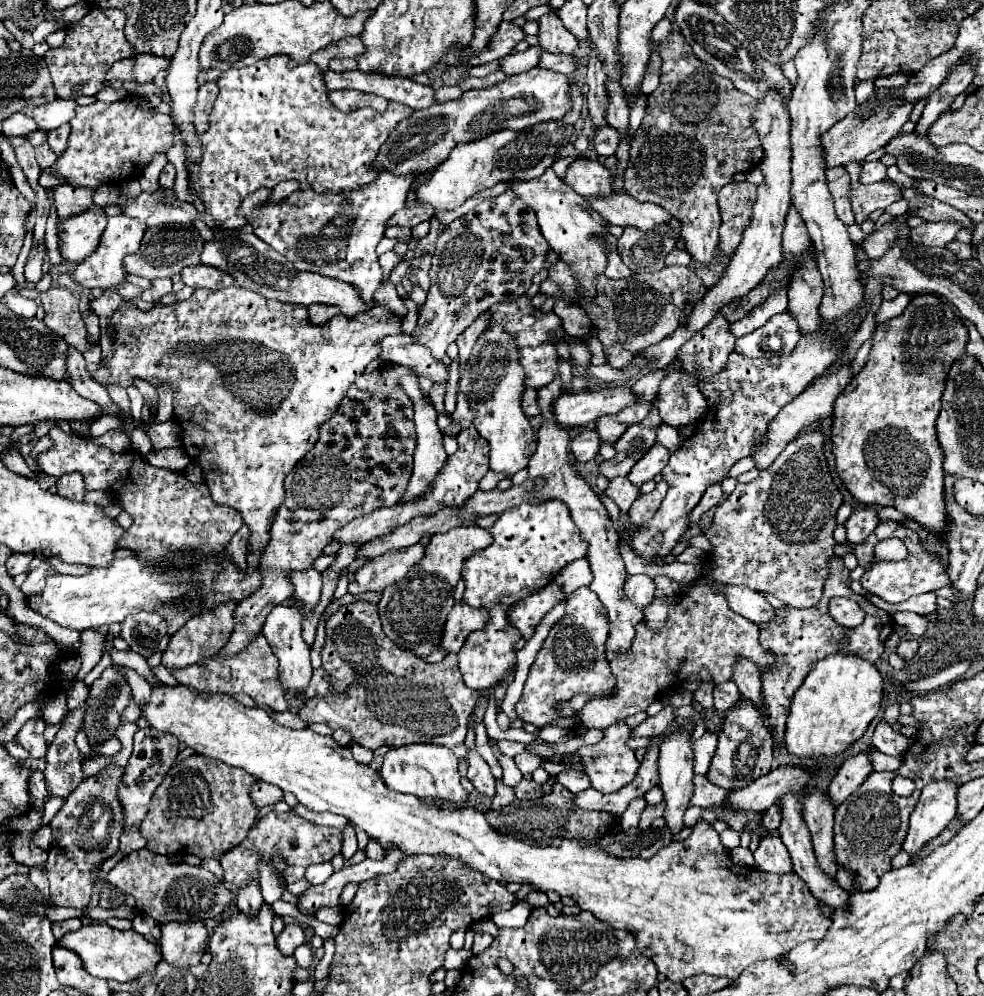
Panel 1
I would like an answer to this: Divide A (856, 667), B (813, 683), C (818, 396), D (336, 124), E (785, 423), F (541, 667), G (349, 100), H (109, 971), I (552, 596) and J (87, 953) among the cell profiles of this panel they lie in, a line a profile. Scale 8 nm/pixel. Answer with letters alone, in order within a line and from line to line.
A B
C E
D
F
G
H J
I

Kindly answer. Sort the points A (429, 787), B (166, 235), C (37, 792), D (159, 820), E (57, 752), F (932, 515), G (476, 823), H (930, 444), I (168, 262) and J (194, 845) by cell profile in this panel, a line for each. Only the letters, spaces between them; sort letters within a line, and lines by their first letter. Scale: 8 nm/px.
A
B I
C
D J
E
F H
G

